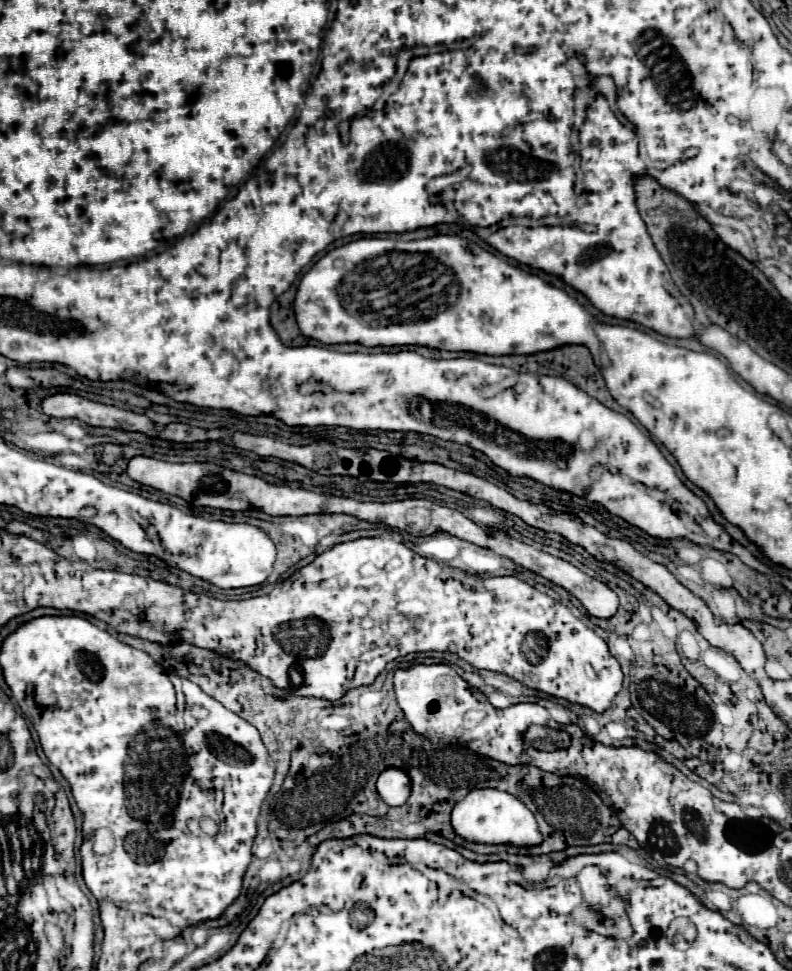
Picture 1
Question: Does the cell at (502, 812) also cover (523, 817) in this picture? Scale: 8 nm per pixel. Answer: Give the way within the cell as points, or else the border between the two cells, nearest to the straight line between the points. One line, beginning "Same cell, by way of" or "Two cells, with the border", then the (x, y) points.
Same cell, by way of (513, 812)

